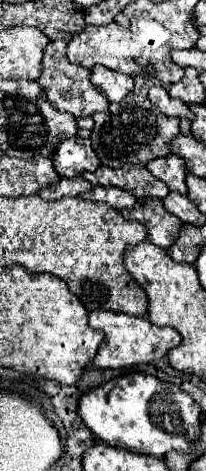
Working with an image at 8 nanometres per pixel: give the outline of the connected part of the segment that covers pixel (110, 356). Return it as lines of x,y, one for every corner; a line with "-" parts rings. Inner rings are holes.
99,309
89,315
89,325
105,333
105,343
99,345
99,351
93,359
93,365
97,369
123,369
123,367
133,367
141,363
153,363
165,357
169,349
181,343
179,331
175,331
173,327
157,327
147,317
135,317
135,315

